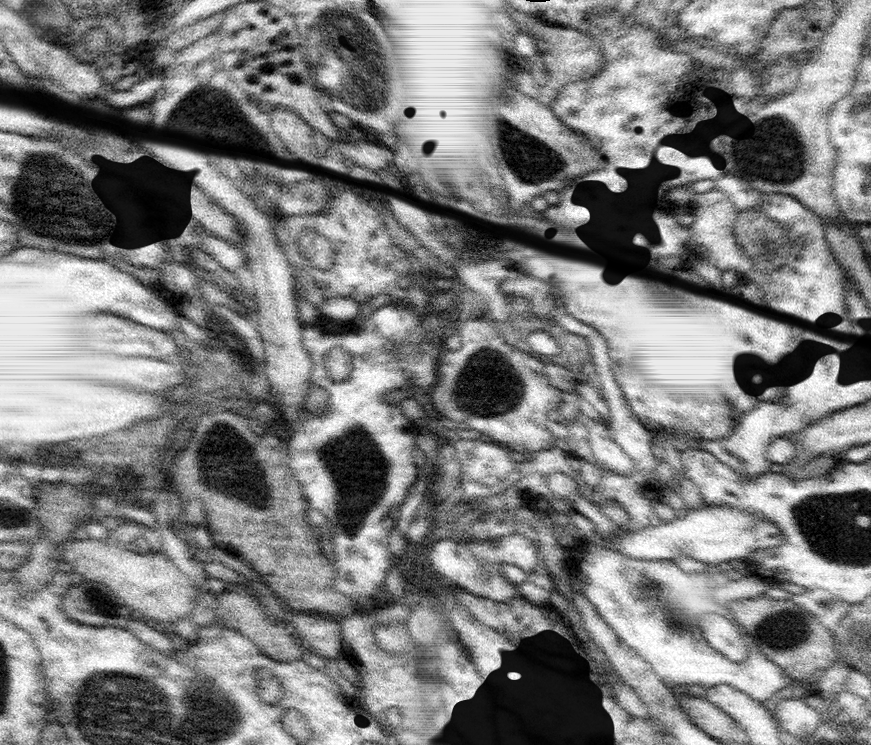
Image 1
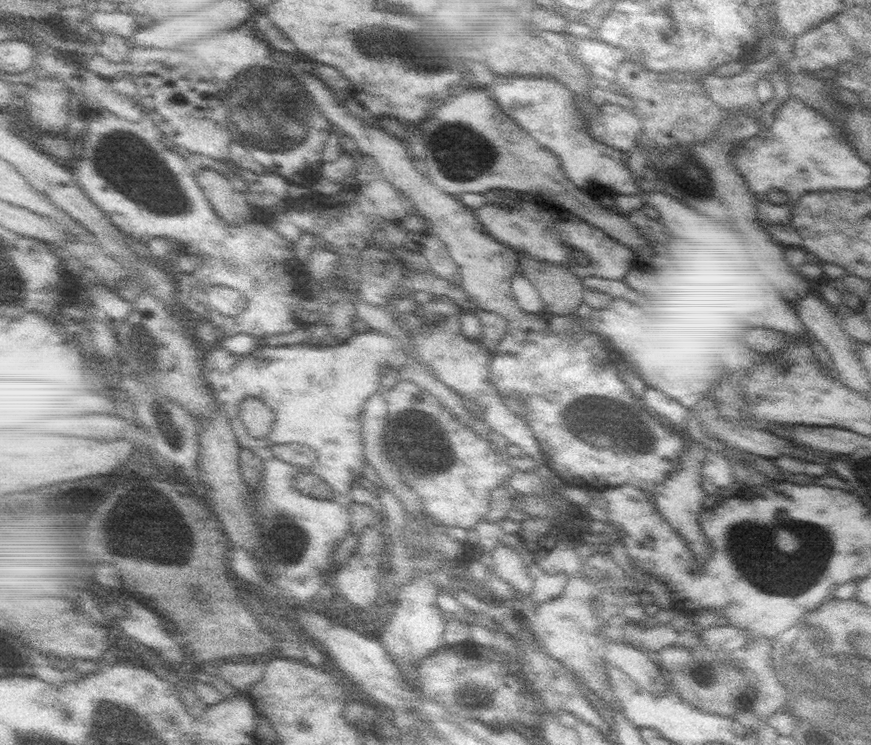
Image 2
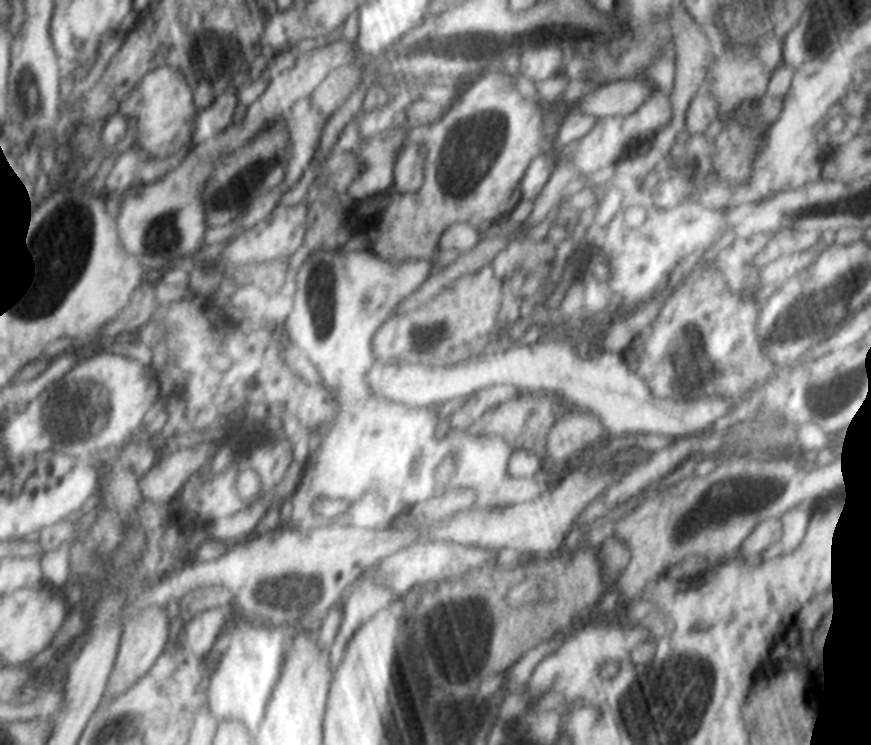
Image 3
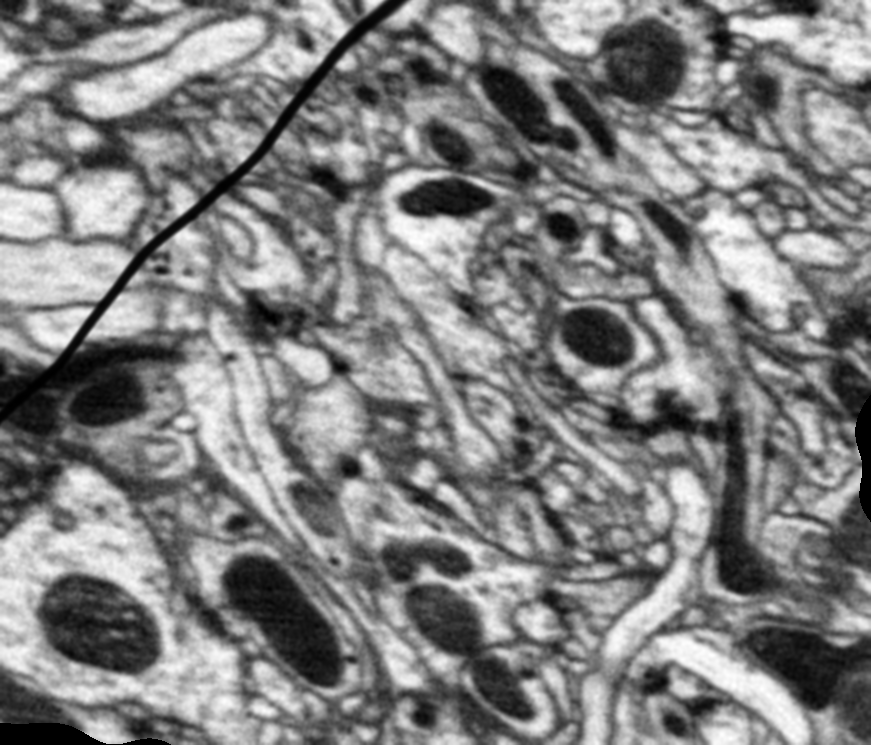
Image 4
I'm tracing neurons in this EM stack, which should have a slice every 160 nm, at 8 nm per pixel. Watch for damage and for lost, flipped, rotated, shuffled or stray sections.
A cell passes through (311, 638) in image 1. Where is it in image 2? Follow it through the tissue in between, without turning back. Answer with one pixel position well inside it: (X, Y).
(241, 676)

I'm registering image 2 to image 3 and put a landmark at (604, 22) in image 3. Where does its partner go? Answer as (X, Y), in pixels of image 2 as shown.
(770, 526)

